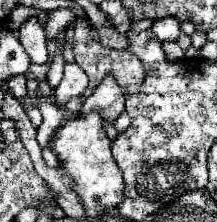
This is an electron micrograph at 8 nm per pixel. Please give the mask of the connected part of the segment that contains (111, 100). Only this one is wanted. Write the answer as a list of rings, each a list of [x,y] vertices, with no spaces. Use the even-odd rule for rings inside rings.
[[[112,76],[104,78],[104,82],[84,102],[82,114],[88,114],[92,110],[102,114],[106,122],[114,122],[124,112],[124,94],[120,94],[120,86],[116,86],[116,80]]]

